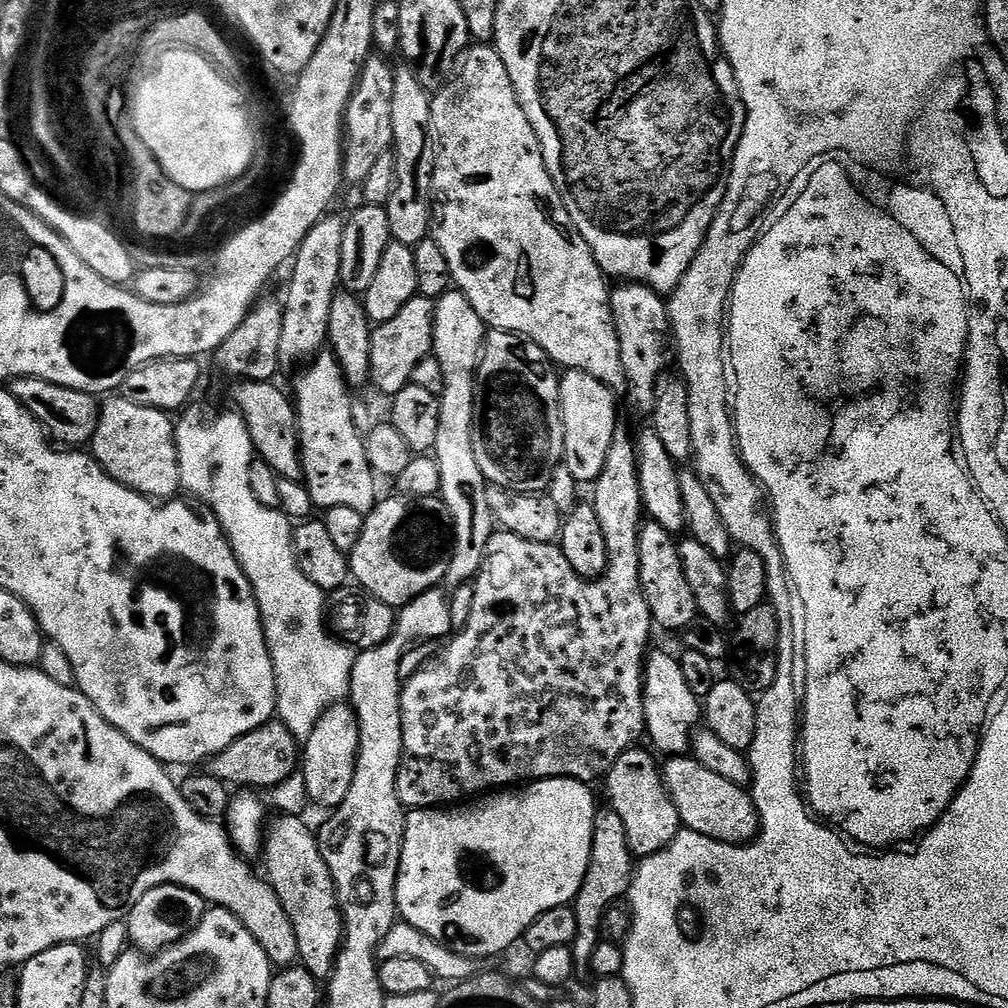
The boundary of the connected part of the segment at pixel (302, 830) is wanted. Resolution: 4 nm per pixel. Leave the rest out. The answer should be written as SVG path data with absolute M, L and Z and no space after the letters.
M283 814L277 815L275 817L277 820L267 825L266 835L262 840L262 861L264 860L264 868L268 873L266 873L266 879L269 884L272 885L272 889L276 892L277 898L282 902L282 906L286 910L286 918L290 918L290 926L294 930L294 938L298 938L298 960L308 973L315 978L318 982L327 981L328 977L332 975L334 966L336 965L336 956L340 952L340 944L344 940L344 913L340 911L340 899L336 897L336 883L334 878L330 874L330 870L326 866L326 862L322 858L320 853L320 841L318 839L317 833L312 832L303 823L305 822L299 816L285 816Z

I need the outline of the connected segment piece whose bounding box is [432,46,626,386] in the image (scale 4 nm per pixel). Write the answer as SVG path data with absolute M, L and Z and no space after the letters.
M472 46L464 53L462 63L452 79L432 96L432 132L440 137L435 137L434 148L436 152L436 169L432 172L432 184L436 187L438 195L444 199L444 209L438 212L438 227L435 229L434 238L438 246L442 246L442 254L446 254L446 262L450 262L450 274L453 285L474 306L478 318L484 320L489 329L497 332L516 332L527 340L534 340L538 346L550 357L552 363L564 370L585 372L598 378L609 386L623 385L626 373L620 357L620 339L614 330L612 311L610 310L610 284L604 271L598 266L586 238L578 234L566 206L562 202L556 183L550 178L548 167L544 165L544 155L540 149L538 138L522 110L516 97L514 86L510 82L510 74L506 74L506 66L500 55L492 46Z

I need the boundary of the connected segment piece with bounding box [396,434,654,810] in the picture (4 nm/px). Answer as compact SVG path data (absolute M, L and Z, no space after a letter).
M624 434L616 435L610 446L610 454L606 454L606 466L602 466L602 474L594 482L595 488L594 507L598 514L598 522L602 522L602 534L606 534L608 551L608 565L604 575L597 576L594 580L586 580L573 568L568 567L562 550L556 544L530 542L526 538L518 538L518 534L513 532L497 531L490 538L488 553L484 555L480 573L472 584L474 604L471 607L468 624L463 631L457 631L447 641L449 644L445 646L444 653L437 660L430 661L421 672L416 672L409 680L407 677L403 681L400 689L402 750L396 775L396 793L405 809L452 806L457 802L491 793L493 790L504 790L509 786L533 780L574 778L585 782L593 782L592 780L596 779L599 781L607 776L623 752L633 747L639 741L636 740L639 736L645 735L644 661L650 651L648 635L654 631L654 623L639 580L638 538L642 527L642 505L636 465L636 445L631 435L629 437Z

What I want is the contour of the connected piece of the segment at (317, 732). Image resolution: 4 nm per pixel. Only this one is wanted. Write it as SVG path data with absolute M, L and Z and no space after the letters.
M344 702L332 705L318 718L314 730L302 744L302 775L308 799L315 807L317 804L320 808L335 810L344 801L350 782L354 782L359 749L360 731L355 712Z

